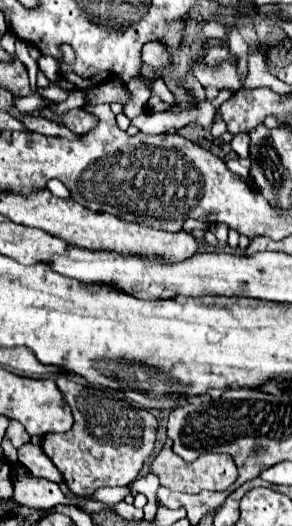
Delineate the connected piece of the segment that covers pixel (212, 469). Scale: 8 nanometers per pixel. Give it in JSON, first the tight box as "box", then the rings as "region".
{"box":[150,438,238,494],"region":[[[170,438],[166,440],[160,454],[150,464],[150,472],[154,472],[160,478],[162,486],[168,486],[172,490],[186,492],[186,494],[198,494],[202,490],[226,490],[230,486],[230,482],[234,482],[238,476],[234,460],[226,454],[202,454],[198,460],[194,460],[194,464],[184,462],[182,458],[178,458],[174,454]]]}

